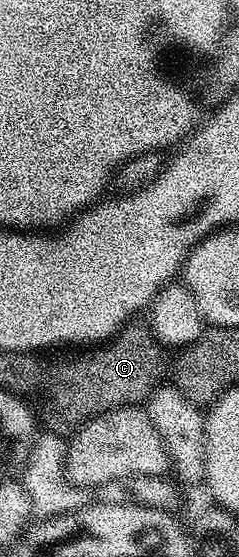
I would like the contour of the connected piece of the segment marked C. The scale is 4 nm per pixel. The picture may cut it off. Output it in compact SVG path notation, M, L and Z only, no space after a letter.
M127 325L118 331L109 342L91 349L83 358L75 362L62 362L50 370L46 378L46 426L49 433L59 436L73 435L78 427L83 426L87 420L106 410L113 410L116 406L132 406L149 399L155 389L156 381L162 374L162 353L163 347L149 329Z

